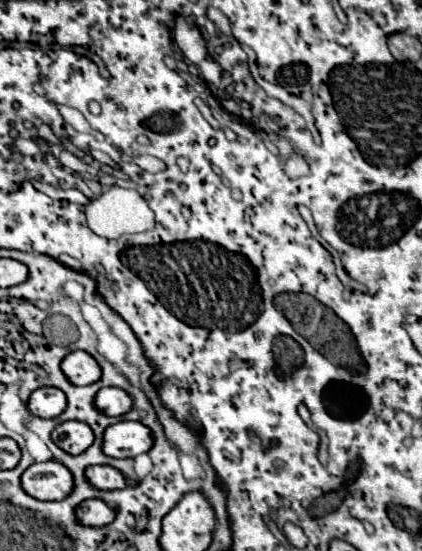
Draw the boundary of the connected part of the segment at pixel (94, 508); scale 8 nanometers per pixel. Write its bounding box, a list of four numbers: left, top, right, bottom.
[75,500,115,526]

